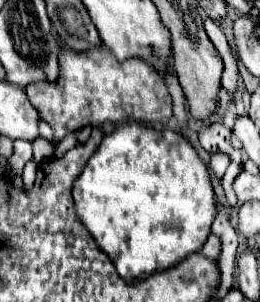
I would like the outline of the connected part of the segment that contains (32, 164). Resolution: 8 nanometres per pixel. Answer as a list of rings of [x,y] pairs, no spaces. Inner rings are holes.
[[[31,159],[25,165],[25,168],[23,169],[22,180],[24,183],[24,189],[26,191],[29,191],[33,186],[36,178],[37,170],[38,170],[38,165],[33,159]]]

